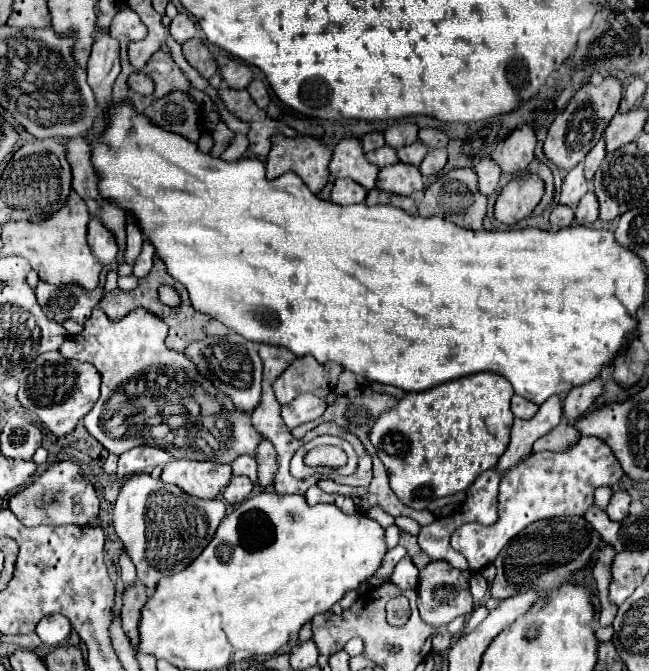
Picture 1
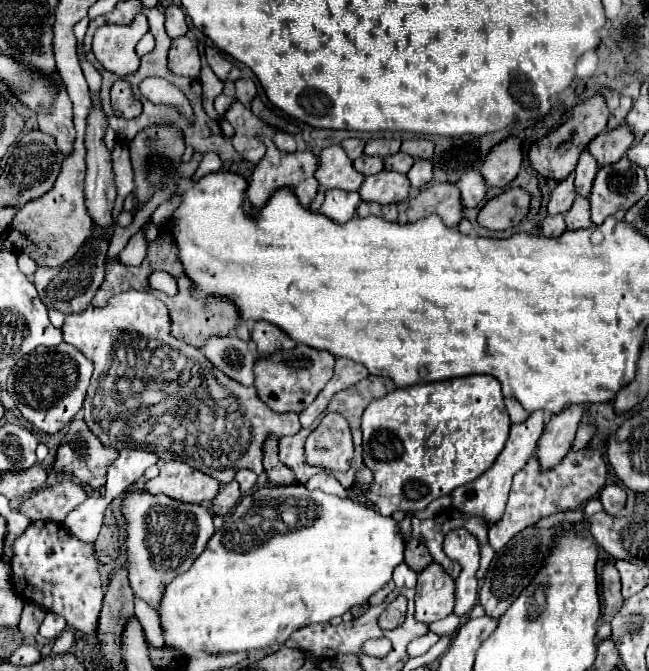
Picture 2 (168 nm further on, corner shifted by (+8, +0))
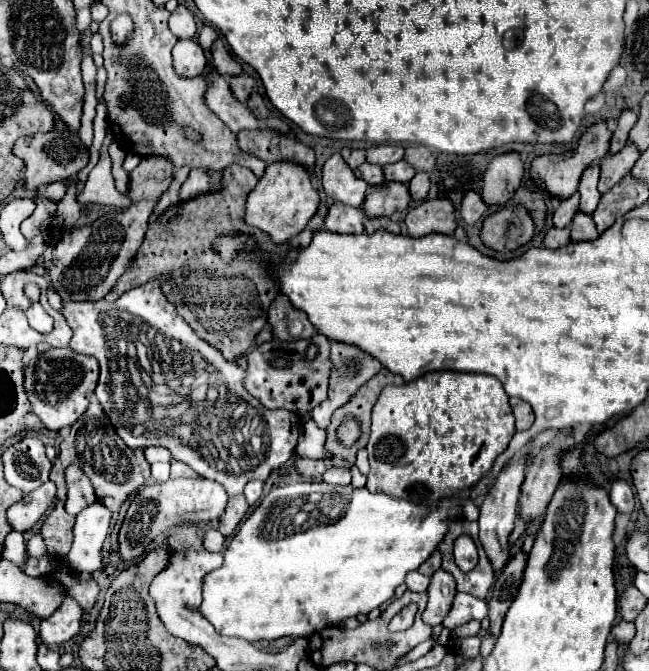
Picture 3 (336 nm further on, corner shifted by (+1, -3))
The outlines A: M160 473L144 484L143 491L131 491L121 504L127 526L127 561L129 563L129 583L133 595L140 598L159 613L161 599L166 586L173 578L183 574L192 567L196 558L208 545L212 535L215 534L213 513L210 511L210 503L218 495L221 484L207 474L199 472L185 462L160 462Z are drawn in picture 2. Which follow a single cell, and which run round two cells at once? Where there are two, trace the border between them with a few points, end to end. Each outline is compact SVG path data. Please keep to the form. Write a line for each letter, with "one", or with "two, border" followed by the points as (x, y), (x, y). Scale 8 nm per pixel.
A: two, border (143, 491), (152, 494), (164, 493), (178, 501), (207, 506)

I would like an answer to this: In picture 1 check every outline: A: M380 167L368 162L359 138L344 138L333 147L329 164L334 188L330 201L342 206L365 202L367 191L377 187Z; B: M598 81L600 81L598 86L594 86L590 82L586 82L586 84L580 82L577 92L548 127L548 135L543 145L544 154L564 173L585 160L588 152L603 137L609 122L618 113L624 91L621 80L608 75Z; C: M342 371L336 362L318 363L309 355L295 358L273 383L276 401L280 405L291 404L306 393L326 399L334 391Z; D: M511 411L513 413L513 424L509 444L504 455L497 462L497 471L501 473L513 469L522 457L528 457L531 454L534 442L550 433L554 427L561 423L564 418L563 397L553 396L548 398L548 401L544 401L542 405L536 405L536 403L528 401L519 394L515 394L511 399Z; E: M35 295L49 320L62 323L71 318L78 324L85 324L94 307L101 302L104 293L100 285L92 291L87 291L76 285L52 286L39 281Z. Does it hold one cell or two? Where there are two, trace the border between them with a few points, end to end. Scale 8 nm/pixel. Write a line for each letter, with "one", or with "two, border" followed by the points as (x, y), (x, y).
A: two, border (334, 180), (337, 177), (350, 177), (367, 190)
B: one
C: one
D: two, border (539, 405), (528, 419), (513, 417)
E: one

